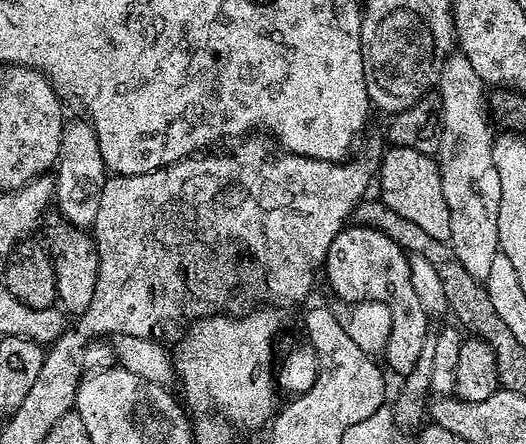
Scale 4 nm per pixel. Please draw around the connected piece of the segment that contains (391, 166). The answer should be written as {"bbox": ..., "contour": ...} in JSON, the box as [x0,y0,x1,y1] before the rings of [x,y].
{"bbox":[376,147,449,241],"contour":[[[387,147],[382,153],[382,159],[376,173],[376,188],[382,191],[380,199],[383,204],[388,206],[388,210],[396,210],[396,214],[401,214],[403,218],[410,219],[415,226],[421,226],[431,238],[449,241],[448,202],[444,202],[444,186],[440,182],[438,161],[434,156],[420,154],[420,150]]]}

